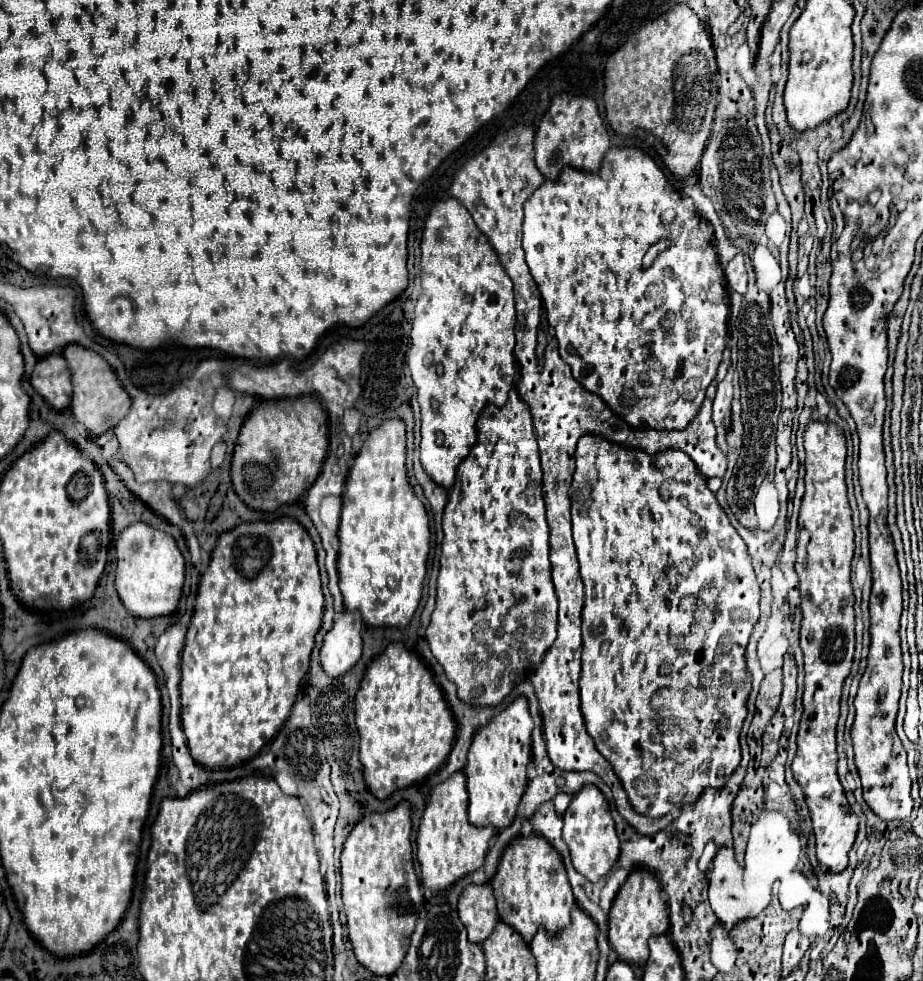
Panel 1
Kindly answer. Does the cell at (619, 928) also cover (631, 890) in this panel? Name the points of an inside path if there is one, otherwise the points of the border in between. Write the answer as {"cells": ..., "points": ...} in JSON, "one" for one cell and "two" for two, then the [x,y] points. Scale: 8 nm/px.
{"cells":"one","points":[[627,922]]}

